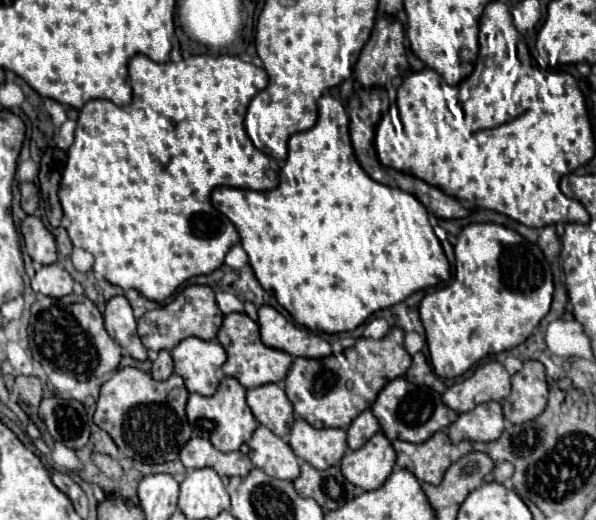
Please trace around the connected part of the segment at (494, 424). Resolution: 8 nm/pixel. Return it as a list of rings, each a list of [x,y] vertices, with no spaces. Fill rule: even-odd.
[[[496,401],[482,403],[468,413],[458,415],[456,423],[450,425],[448,435],[452,443],[460,441],[494,441],[504,431],[502,405]]]

